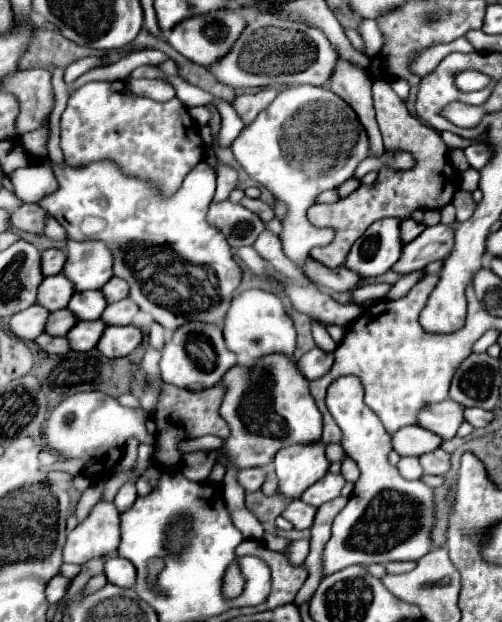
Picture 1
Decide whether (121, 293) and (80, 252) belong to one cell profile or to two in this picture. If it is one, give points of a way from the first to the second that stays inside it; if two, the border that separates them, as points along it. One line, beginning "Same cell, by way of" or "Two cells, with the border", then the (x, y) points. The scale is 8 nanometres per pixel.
Two cells, with the border (101, 290), (105, 286), (105, 283), (108, 283), (109, 279), (111, 279), (111, 277), (113, 276)

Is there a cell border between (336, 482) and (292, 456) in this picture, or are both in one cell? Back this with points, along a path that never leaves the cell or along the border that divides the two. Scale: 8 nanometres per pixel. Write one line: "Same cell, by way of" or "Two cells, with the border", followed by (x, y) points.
Two cells, with the border (301, 498), (301, 495), (304, 495), (304, 492), (313, 483), (319, 481), (328, 472)

